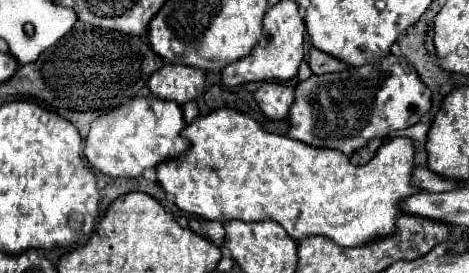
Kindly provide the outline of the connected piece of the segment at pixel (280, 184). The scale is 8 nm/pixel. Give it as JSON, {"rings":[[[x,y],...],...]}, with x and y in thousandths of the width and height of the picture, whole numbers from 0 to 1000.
{"rings":[[[490,396],[456,403],[443,432],[418,432],[384,491],[405,513],[405,542],[380,579],[333,601],[333,659],[375,725],[375,755],[384,769],[435,806],[584,806],[631,886],[657,864],[691,864],[712,879],[721,901],[772,901],[797,872],[836,857],[840,813],[857,784],[853,733],[896,703],[891,689],[878,689],[874,652],[887,542],[883,520],[866,505],[819,520],[785,601],[755,608],[729,557],[708,557],[699,542],[674,549],[657,542],[657,527],[640,527],[635,513],[576,491],[542,432]]]}

